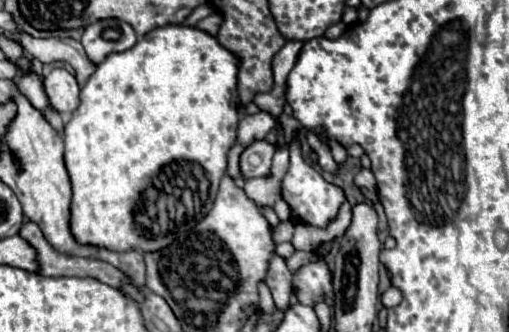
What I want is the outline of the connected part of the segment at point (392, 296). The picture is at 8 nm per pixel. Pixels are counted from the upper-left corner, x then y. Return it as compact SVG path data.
M389 287L389 289L381 295L381 301L383 301L383 305L385 305L387 309L397 307L397 303L401 303L401 299L403 299L403 295L401 295L401 291L397 291L397 287Z

